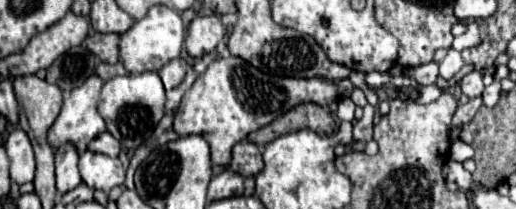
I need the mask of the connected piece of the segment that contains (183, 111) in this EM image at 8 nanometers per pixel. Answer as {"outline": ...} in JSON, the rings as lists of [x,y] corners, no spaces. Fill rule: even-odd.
{"outline":[[[238,57],[216,59],[206,69],[206,73],[202,73],[194,81],[190,91],[182,97],[182,103],[174,117],[174,131],[180,137],[192,133],[202,135],[210,143],[212,163],[228,165],[232,147],[238,141],[246,139],[248,133],[272,123],[276,117],[288,113],[300,103],[316,103],[326,109],[336,99],[340,99],[338,85],[322,77],[312,77],[312,79],[274,77],[262,73],[260,69],[252,67],[250,63]]]}

